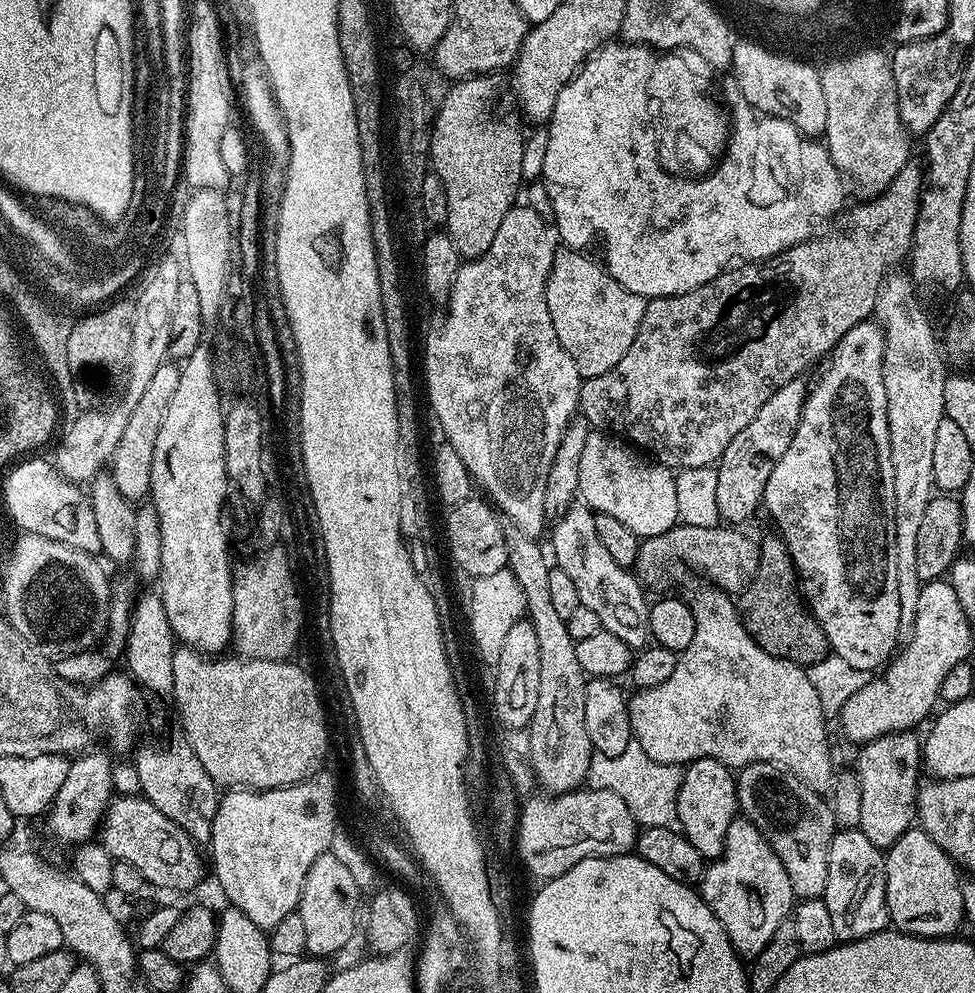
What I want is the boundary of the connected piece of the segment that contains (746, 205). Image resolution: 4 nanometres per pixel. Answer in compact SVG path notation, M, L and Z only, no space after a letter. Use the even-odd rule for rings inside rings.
M609 42L603 44L597 52L592 53L583 64L580 65L580 69L576 71L576 75L573 76L572 81L566 86L562 86L562 90L558 94L558 102L554 102L554 110L552 115L548 117L546 121L546 127L548 129L548 141L546 142L546 163L543 164L542 170L544 171L542 181L545 190L548 192L550 206L553 207L551 223L554 225L555 235L558 237L560 235L560 240L565 249L568 250L588 250L588 247L595 242L596 239L600 239L604 243L604 260L602 259L603 267L608 269L608 273L611 274L626 290L630 290L636 296L642 296L645 298L655 298L658 296L677 296L678 294L686 294L690 290L698 290L698 286L706 286L706 282L710 282L714 278L718 278L723 272L728 271L729 268L733 267L737 262L763 262L769 260L771 256L777 256L779 252L784 252L787 248L793 248L798 246L802 242L812 239L813 236L817 235L825 227L823 226L827 220L832 220L841 215L845 211L846 203L844 204L844 199L847 198L848 192L844 189L844 183L846 183L845 175L836 168L834 162L831 160L831 156L828 153L827 148L819 139L816 138L806 138L803 132L799 132L795 126L792 125L788 120L783 120L777 116L765 116L762 112L757 112L753 108L750 102L746 102L746 98L742 98L742 90L738 90L736 81L728 78L725 79L726 82L722 84L722 100L726 105L727 111L730 113L730 135L728 137L727 145L724 149L724 155L722 159L717 163L714 171L711 174L705 175L703 178L681 178L679 175L667 176L665 165L660 163L660 150L658 147L658 141L656 139L656 134L653 125L648 125L648 116L650 120L650 101L648 98L648 80L650 74L654 74L656 69L657 57L654 55L653 49L642 45L642 44L629 44L627 42ZM768 156L772 159L772 164L764 164L768 160Z

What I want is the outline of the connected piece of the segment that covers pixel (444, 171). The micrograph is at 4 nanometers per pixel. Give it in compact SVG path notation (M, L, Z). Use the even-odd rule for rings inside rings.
M485 74L455 81L452 89L443 93L443 111L437 112L429 144L431 168L446 190L446 218L443 223L448 236L464 258L475 258L490 250L494 234L498 234L498 226L502 226L502 218L517 207L516 195L519 197L522 192L522 150L526 132L520 129L521 117L515 111L507 112L500 105L500 84L496 79L495 75Z

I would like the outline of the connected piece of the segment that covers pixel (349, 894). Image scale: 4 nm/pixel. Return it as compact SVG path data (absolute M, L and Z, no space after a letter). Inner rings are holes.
M320 856L306 874L298 909L306 930L306 952L312 958L324 958L328 948L344 948L356 928L356 903L361 899L352 878L334 859Z

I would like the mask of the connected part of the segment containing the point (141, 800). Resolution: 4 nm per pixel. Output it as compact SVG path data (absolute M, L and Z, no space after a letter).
M142 794L139 796L117 795L109 800L103 821L98 829L99 843L112 855L113 861L130 863L138 870L145 885L169 888L172 892L188 892L200 884L206 872L206 860L200 857L201 849L195 840L170 822L158 806L154 806Z

